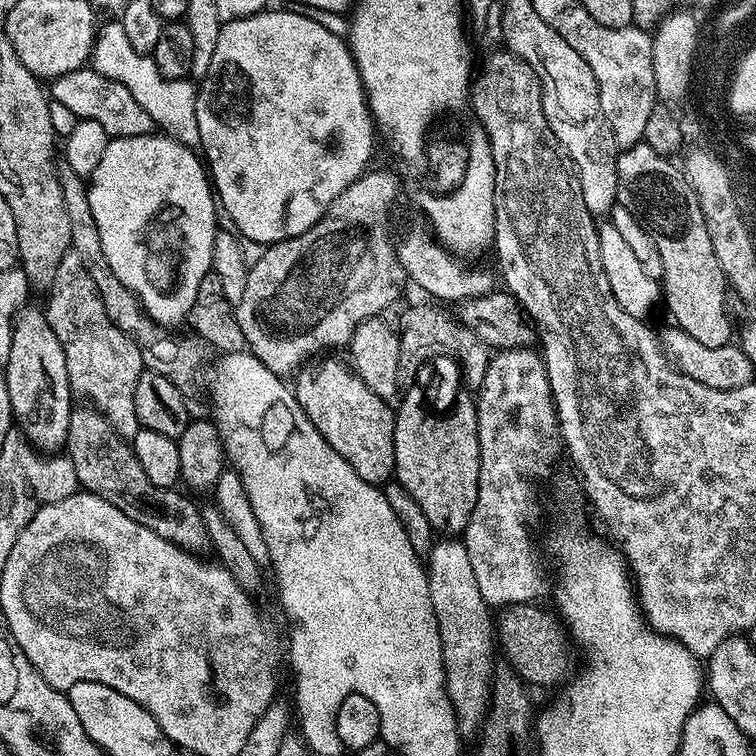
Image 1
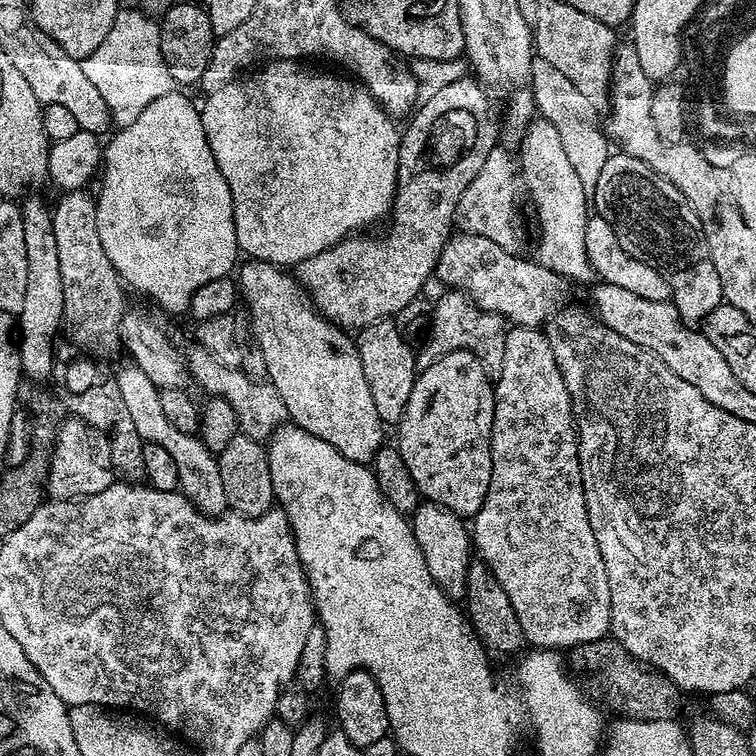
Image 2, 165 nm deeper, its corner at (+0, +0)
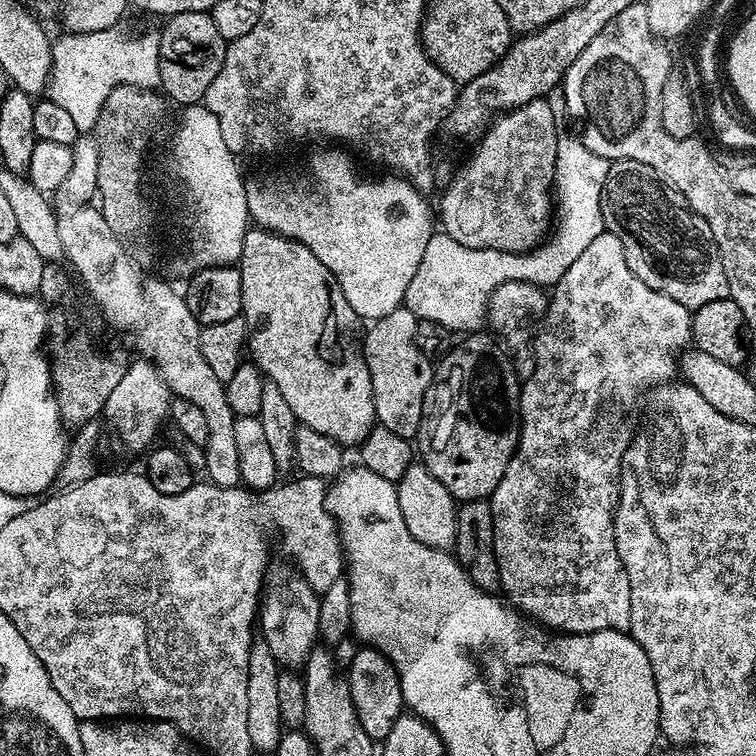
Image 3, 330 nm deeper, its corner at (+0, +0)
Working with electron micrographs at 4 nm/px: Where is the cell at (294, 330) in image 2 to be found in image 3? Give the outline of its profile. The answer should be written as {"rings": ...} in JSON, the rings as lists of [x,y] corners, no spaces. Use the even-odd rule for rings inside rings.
{"rings":[[[255,226],[249,227],[248,232],[244,235],[238,267],[242,274],[242,306],[244,307],[242,315],[248,321],[249,330],[246,348],[256,367],[267,379],[274,382],[274,386],[278,386],[279,392],[286,397],[286,403],[290,406],[290,410],[294,410],[299,423],[310,426],[310,430],[318,430],[318,434],[326,434],[326,438],[334,438],[334,442],[338,442],[341,446],[363,444],[365,438],[370,434],[370,430],[377,427],[374,390],[370,382],[370,370],[366,366],[364,357],[364,338],[360,315],[354,310],[354,306],[350,306],[350,302],[346,302],[346,294],[342,290],[342,286],[338,286],[334,274],[330,274],[330,270],[326,270],[326,266],[322,266],[322,262],[318,262],[318,258],[314,258],[314,254],[306,246],[302,246],[296,240],[280,236],[276,232],[267,232],[265,228]]]}

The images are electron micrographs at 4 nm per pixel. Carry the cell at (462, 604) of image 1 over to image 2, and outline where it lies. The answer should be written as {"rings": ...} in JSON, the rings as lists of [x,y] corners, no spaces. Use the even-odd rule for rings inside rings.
{"rings":[[[431,502],[420,503],[415,512],[411,513],[410,523],[414,530],[414,538],[418,538],[418,546],[426,558],[426,570],[430,570],[430,578],[434,578],[434,582],[448,595],[449,600],[463,601],[466,574],[474,556],[469,525],[441,504]]]}

